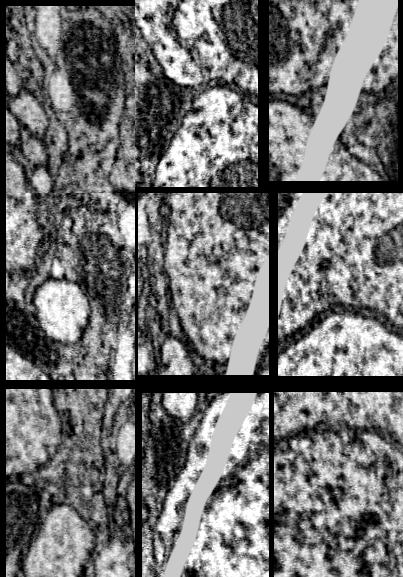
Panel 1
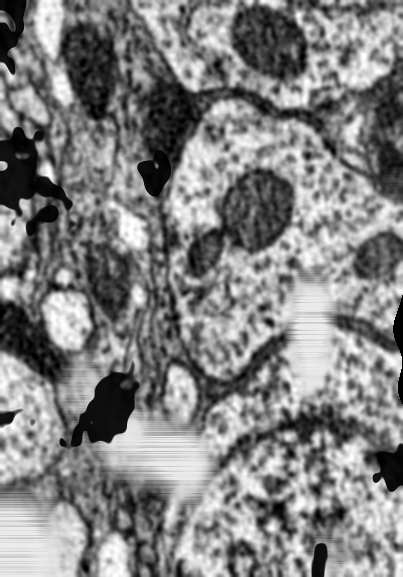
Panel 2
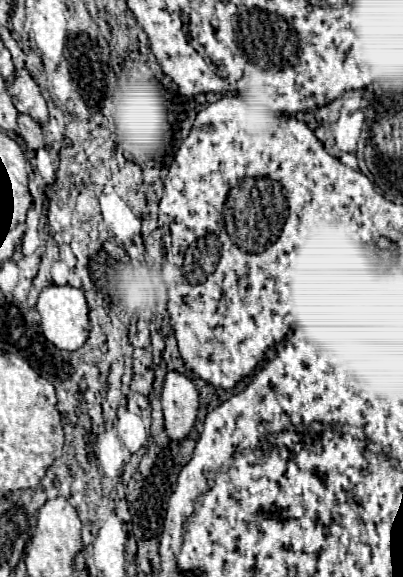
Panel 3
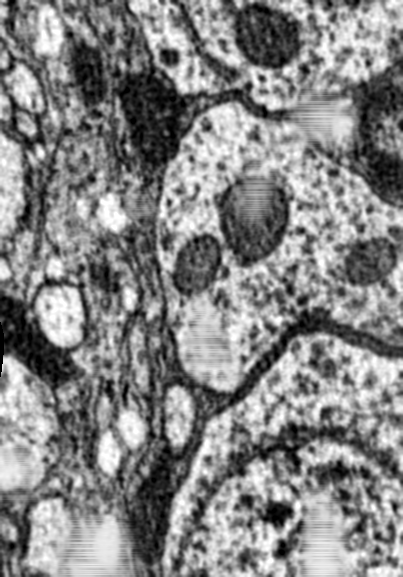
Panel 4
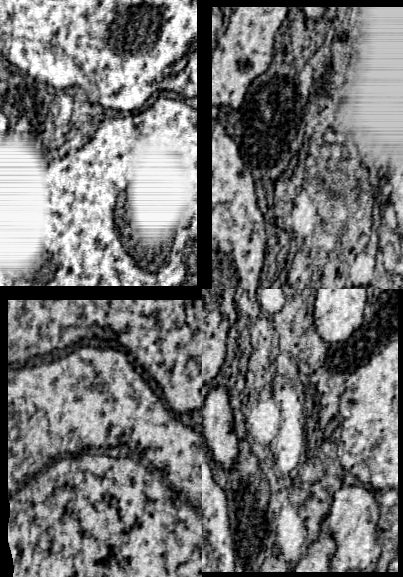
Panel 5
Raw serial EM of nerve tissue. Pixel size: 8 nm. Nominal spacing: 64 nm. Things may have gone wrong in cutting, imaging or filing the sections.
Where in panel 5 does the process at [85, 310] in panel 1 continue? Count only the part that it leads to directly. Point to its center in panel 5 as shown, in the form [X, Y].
[338, 303]

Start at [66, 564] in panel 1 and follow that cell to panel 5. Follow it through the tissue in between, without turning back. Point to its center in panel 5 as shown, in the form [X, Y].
[352, 517]

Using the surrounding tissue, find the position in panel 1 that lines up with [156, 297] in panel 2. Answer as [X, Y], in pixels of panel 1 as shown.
[149, 283]

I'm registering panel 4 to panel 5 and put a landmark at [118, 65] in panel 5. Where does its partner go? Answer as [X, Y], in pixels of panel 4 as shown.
[279, 68]

